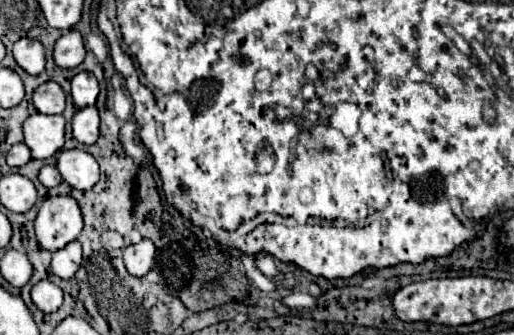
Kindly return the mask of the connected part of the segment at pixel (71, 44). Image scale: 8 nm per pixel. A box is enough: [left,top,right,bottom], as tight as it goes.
[53,30,85,70]

